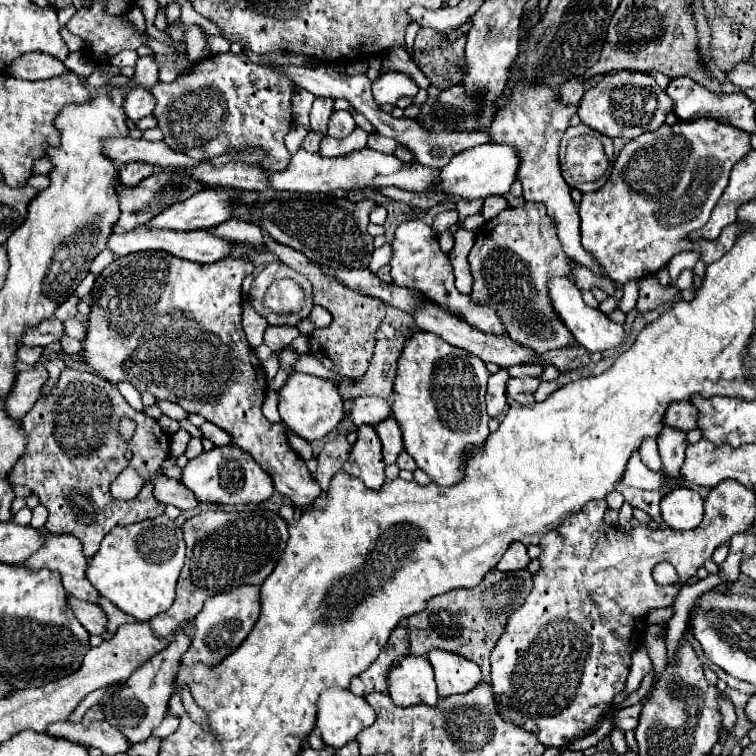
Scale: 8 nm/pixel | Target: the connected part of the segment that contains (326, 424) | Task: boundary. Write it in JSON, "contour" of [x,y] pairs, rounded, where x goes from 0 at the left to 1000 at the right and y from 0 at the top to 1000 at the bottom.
{"contour":[[[390,493],[369,517],[369,546],[374,560],[385,570],[390,570],[396,578],[406,583],[417,583],[446,567],[446,562],[456,549],[456,541],[454,541],[454,525],[448,522],[448,512],[440,504],[406,493]]]}

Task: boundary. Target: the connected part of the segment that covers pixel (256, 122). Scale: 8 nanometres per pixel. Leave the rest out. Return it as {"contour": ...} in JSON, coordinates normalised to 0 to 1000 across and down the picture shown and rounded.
{"contour":[[[290,70],[255,83],[253,94],[234,102],[229,110],[208,107],[200,115],[200,126],[208,134],[202,155],[216,173],[216,187],[234,202],[271,213],[340,194],[353,205],[345,221],[356,229],[366,229],[385,213],[385,202],[374,184],[388,163],[388,120],[390,112],[382,102],[372,102],[372,97],[361,97],[361,91],[332,83],[324,70]]]}

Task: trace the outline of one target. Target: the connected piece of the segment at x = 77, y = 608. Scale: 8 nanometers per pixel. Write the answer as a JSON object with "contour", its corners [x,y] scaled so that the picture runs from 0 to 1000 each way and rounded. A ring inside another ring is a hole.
{"contour":[[[91,790],[91,800],[107,827],[120,837],[120,840],[136,840],[142,837],[142,813],[139,808],[118,795],[102,795],[99,790]]]}

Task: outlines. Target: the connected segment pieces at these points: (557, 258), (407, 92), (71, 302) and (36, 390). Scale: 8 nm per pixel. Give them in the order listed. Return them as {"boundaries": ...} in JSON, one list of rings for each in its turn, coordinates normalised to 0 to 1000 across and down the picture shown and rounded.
{"boundaries":[[[[694,269],[684,276],[673,274],[655,290],[642,292],[631,303],[631,316],[620,335],[620,348],[628,366],[623,396],[634,403],[649,406],[657,414],[673,448],[710,467],[761,456],[758,443],[745,430],[726,398],[724,374],[729,366],[745,366],[755,361],[766,382],[782,382],[787,372],[790,382],[800,385],[803,390],[813,388],[813,377],[806,366],[787,364],[782,356],[766,348],[758,353],[753,351],[753,340],[737,316],[734,295],[716,269]]],[[[515,94],[493,110],[493,128],[501,139],[507,136],[522,139],[528,128],[549,128],[552,120],[554,115],[549,112],[549,107],[528,94]]],[[[91,393],[83,403],[81,403],[81,409],[75,409],[75,414],[73,414],[73,419],[78,422],[78,425],[86,425],[86,422],[94,422],[94,419],[99,419],[102,417],[102,401],[104,401],[104,393]]],[[[57,470],[54,478],[49,483],[44,483],[41,488],[33,488],[22,496],[20,504],[20,515],[15,517],[15,522],[9,525],[7,541],[17,554],[28,554],[33,552],[33,546],[44,538],[44,533],[52,528],[54,522],[54,512],[62,507],[65,493],[60,488],[60,478],[65,478],[65,470]]]]}

